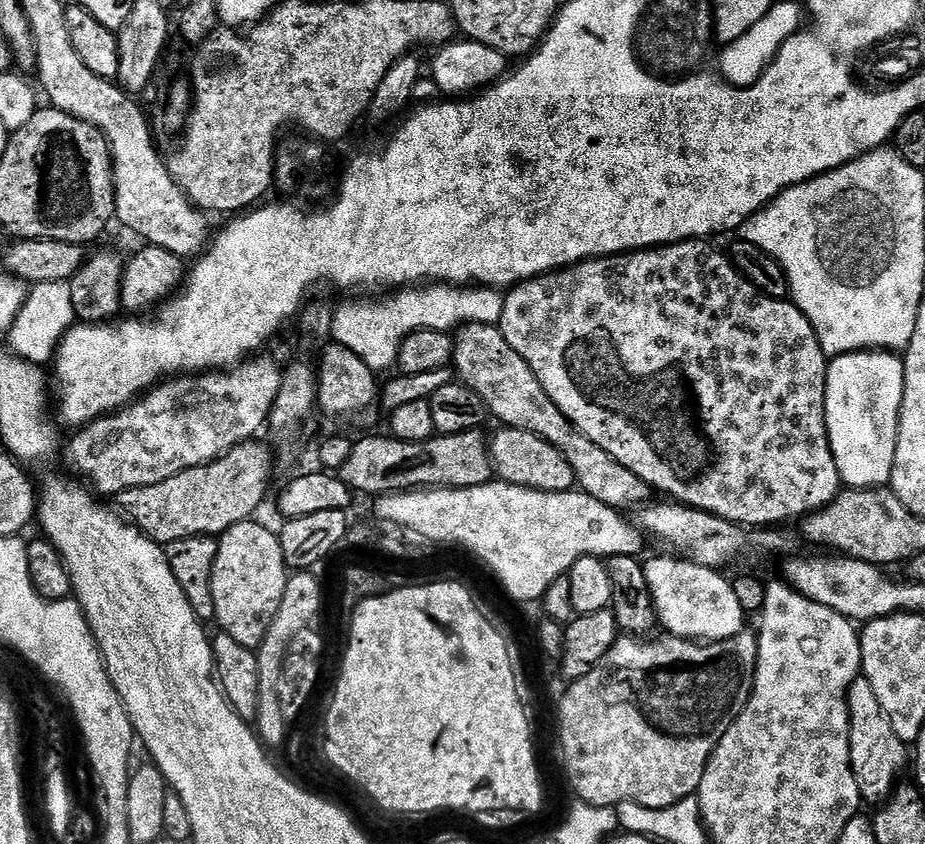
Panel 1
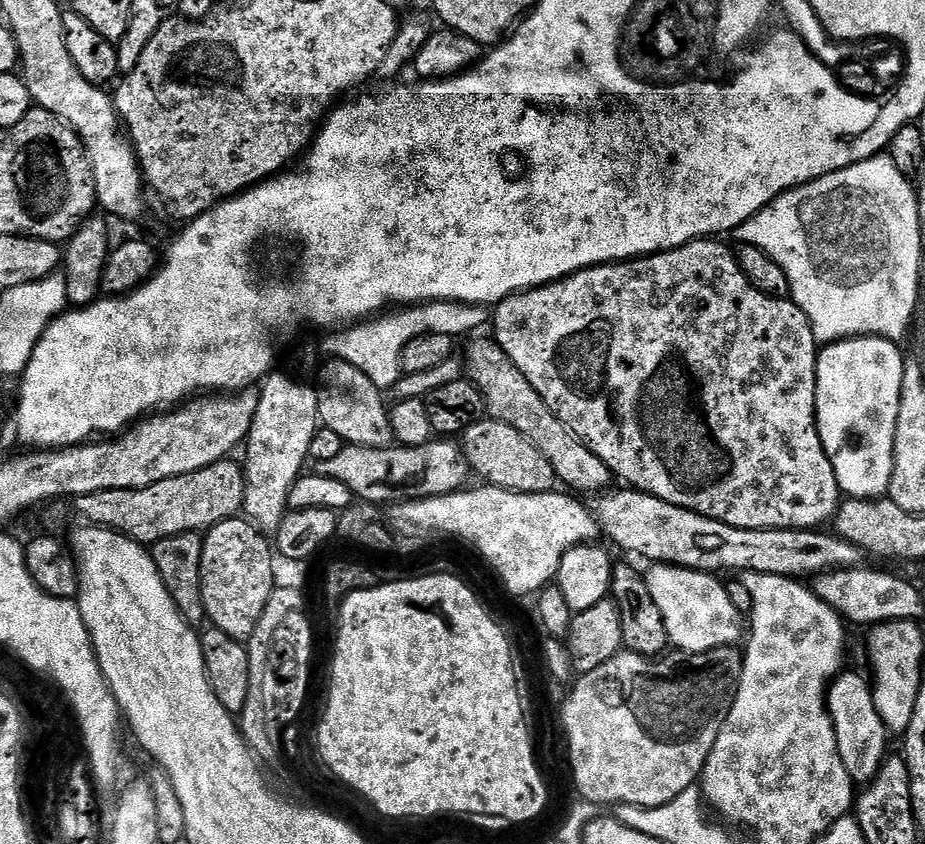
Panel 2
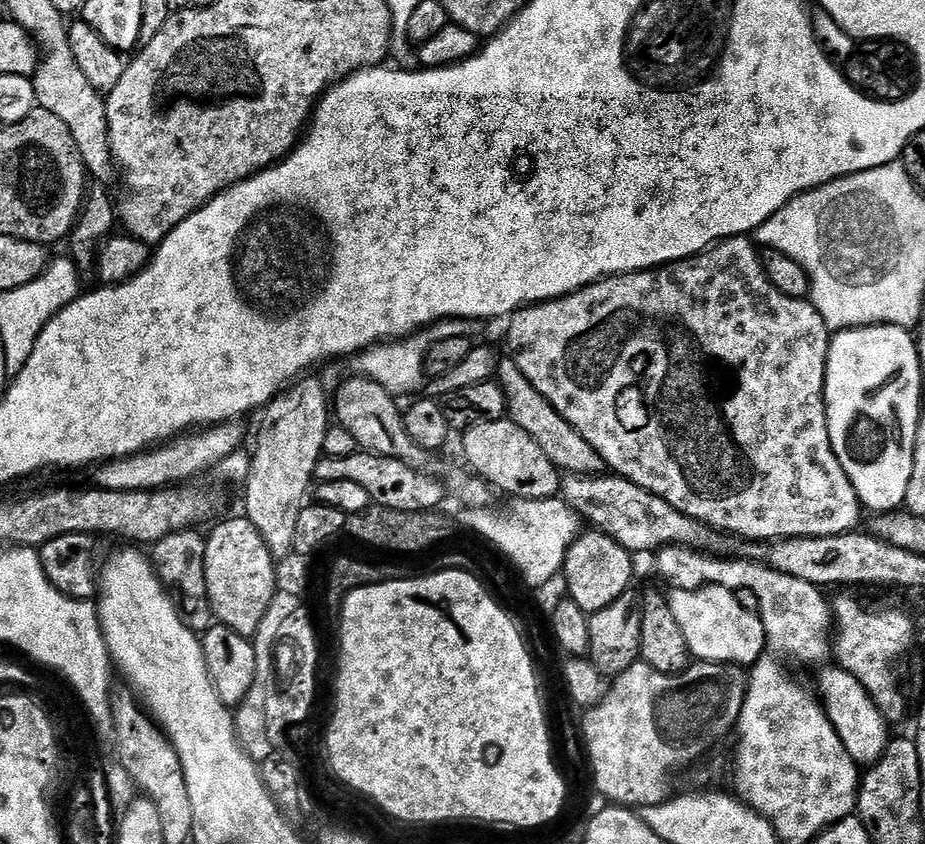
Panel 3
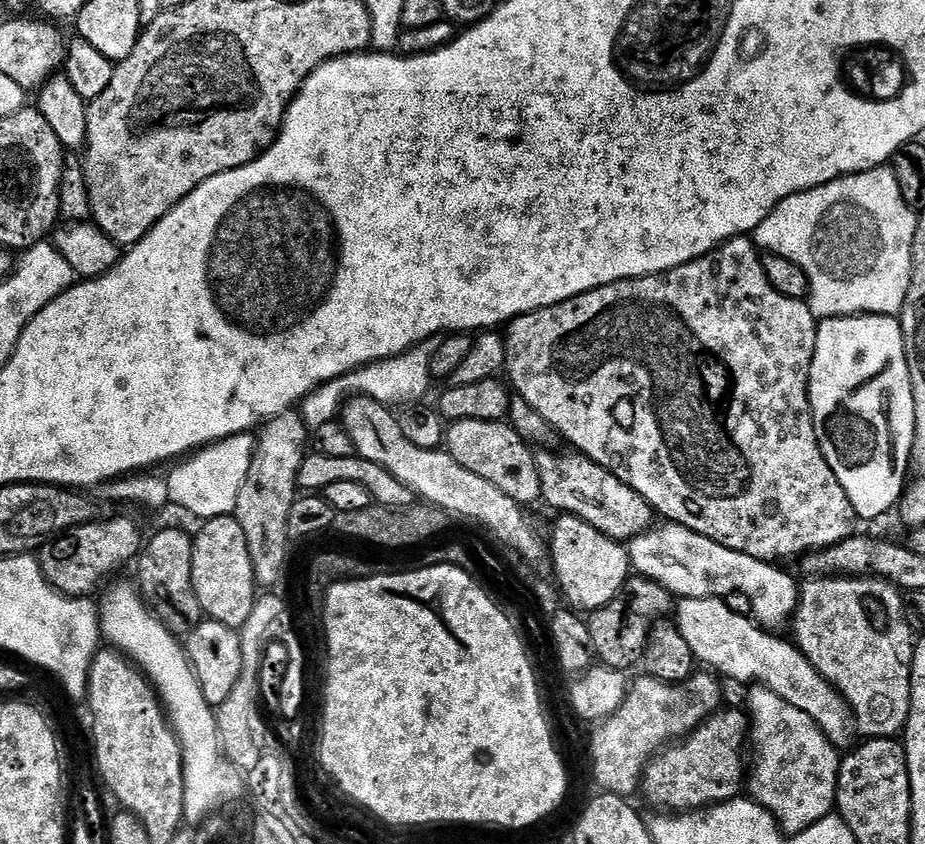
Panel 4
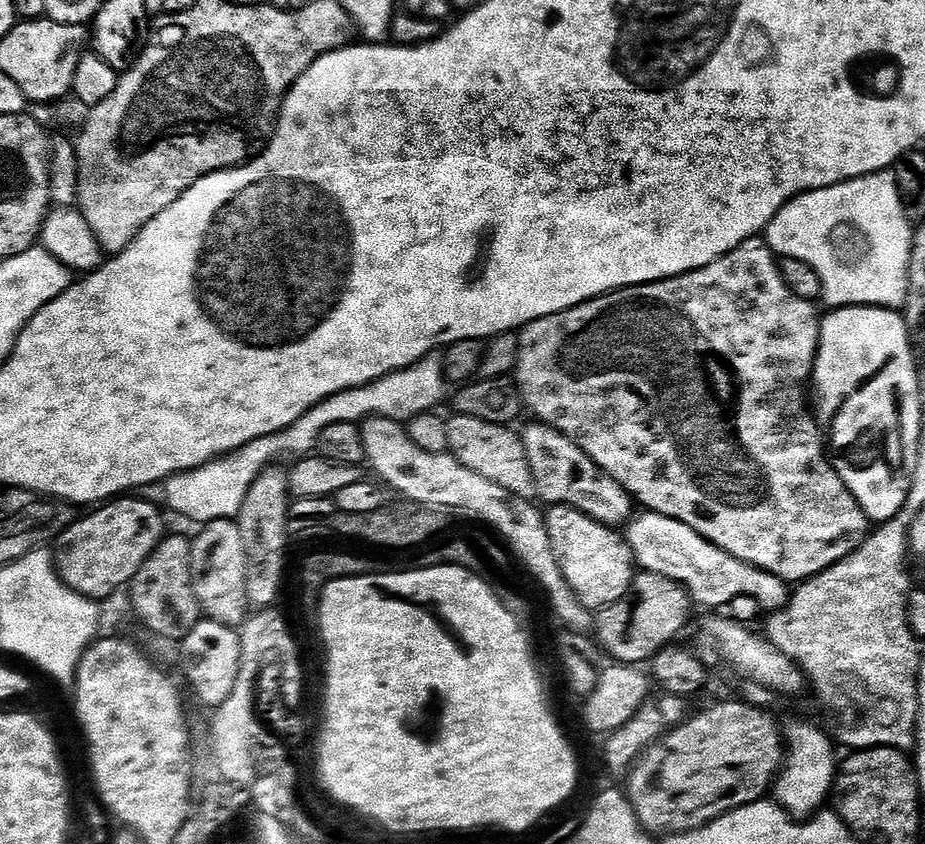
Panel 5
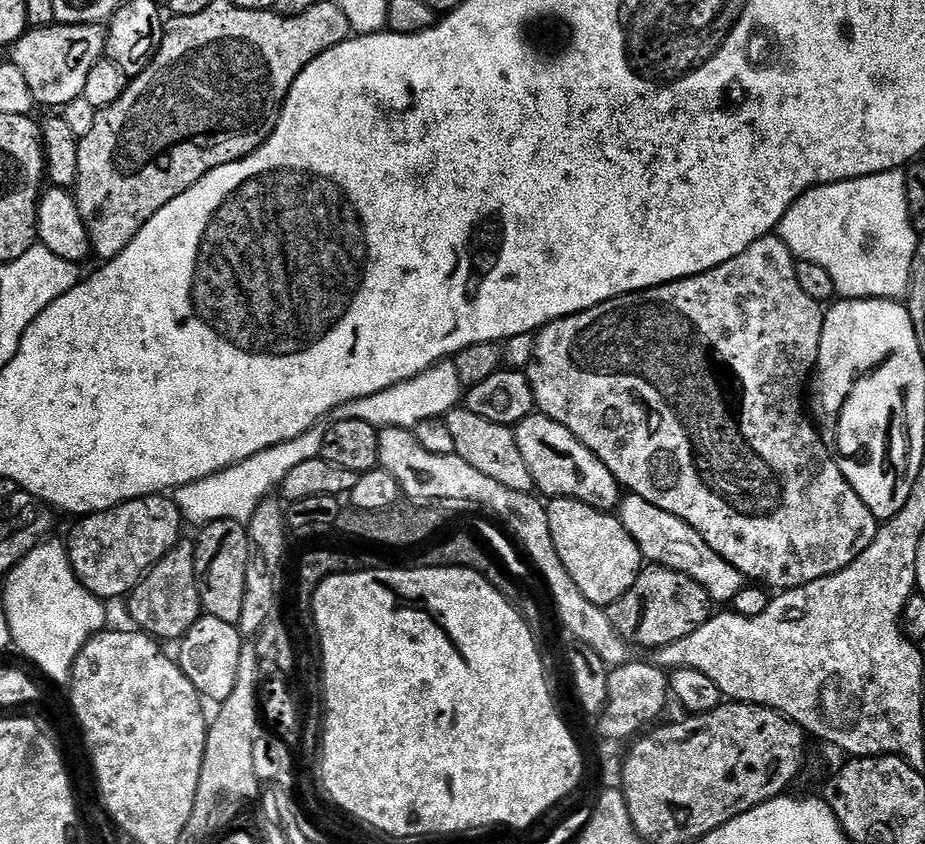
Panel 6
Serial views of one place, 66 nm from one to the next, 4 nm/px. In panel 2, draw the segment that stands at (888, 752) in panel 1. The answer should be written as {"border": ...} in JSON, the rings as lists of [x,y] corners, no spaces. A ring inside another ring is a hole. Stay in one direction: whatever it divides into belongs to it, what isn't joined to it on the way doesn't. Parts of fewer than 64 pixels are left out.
{"border":[[[845,670],[834,681],[834,719],[836,737],[846,749],[844,761],[853,781],[872,780],[880,772],[884,759],[888,756],[890,731],[884,719],[878,714],[876,694],[873,685],[864,676]]]}

